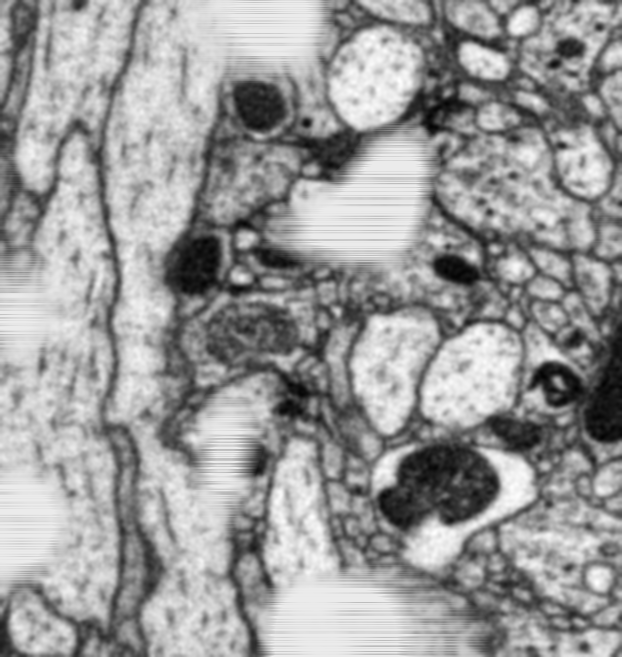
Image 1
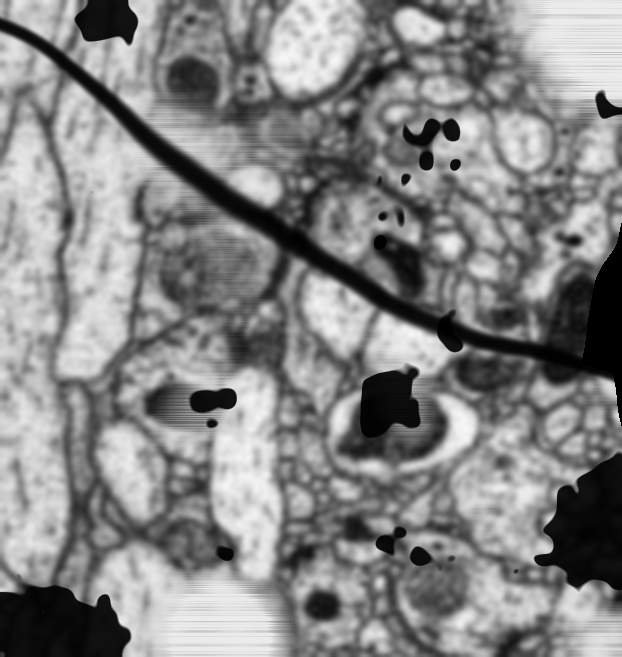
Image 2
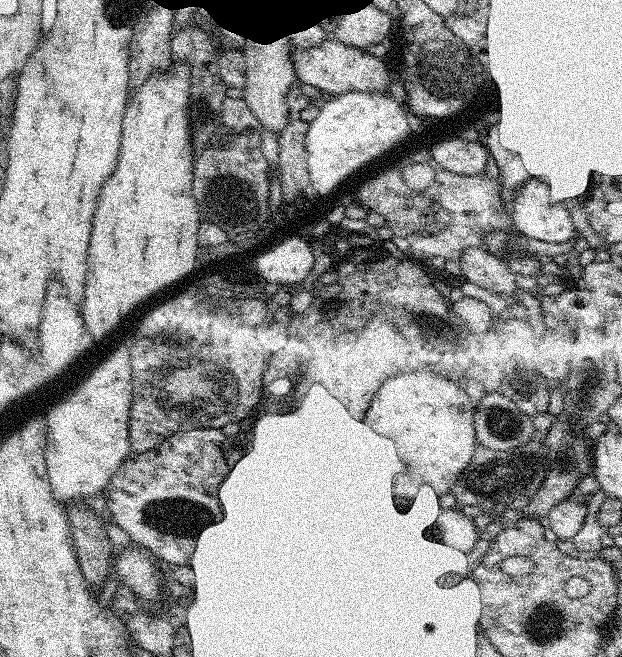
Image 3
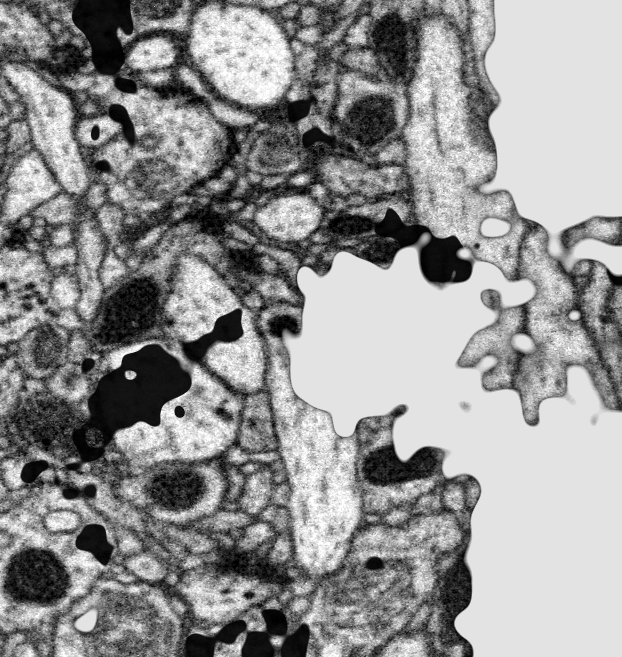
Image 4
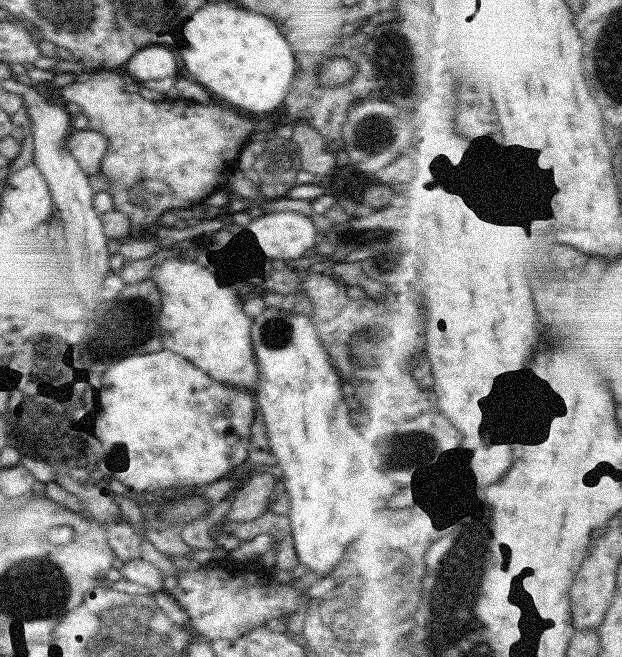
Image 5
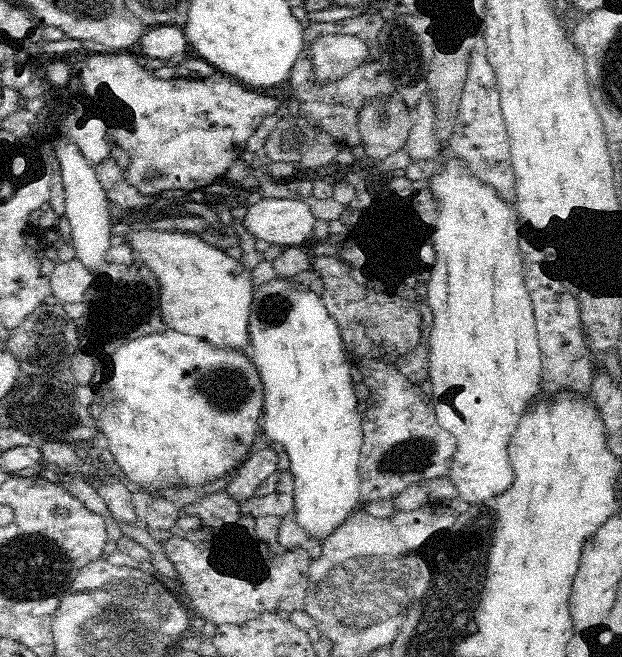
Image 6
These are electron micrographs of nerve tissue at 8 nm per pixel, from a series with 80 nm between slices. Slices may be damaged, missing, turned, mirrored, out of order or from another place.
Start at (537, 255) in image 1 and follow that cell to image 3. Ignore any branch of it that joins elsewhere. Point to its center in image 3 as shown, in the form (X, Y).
(484, 270)

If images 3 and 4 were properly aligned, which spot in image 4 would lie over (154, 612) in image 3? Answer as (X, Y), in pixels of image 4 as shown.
(425, 553)

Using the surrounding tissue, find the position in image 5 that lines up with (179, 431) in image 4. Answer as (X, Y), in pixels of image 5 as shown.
(178, 443)

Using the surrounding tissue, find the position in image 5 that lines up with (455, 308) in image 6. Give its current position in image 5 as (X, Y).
(454, 300)

